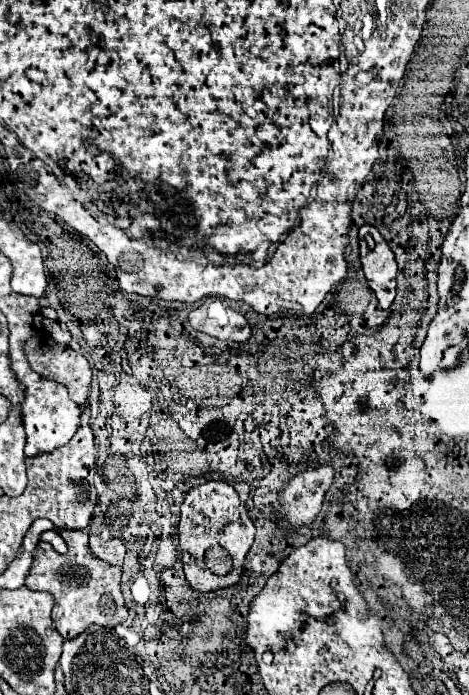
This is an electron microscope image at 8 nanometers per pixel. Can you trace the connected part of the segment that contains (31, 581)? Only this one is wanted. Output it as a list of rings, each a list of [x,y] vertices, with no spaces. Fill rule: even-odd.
[[[72,531],[72,537],[68,533],[62,533],[62,539],[68,545],[66,555],[56,553],[50,543],[40,541],[36,545],[34,561],[32,561],[28,577],[26,577],[26,587],[28,589],[32,589],[32,591],[48,591],[48,593],[54,595],[56,605],[52,609],[52,621],[54,621],[54,627],[58,629],[58,633],[62,635],[62,639],[76,639],[90,625],[100,625],[100,627],[106,627],[106,629],[114,629],[116,625],[126,621],[128,609],[124,605],[124,597],[122,597],[122,589],[120,589],[122,567],[110,565],[110,563],[94,557],[94,553],[88,547],[88,533],[86,531]]]

